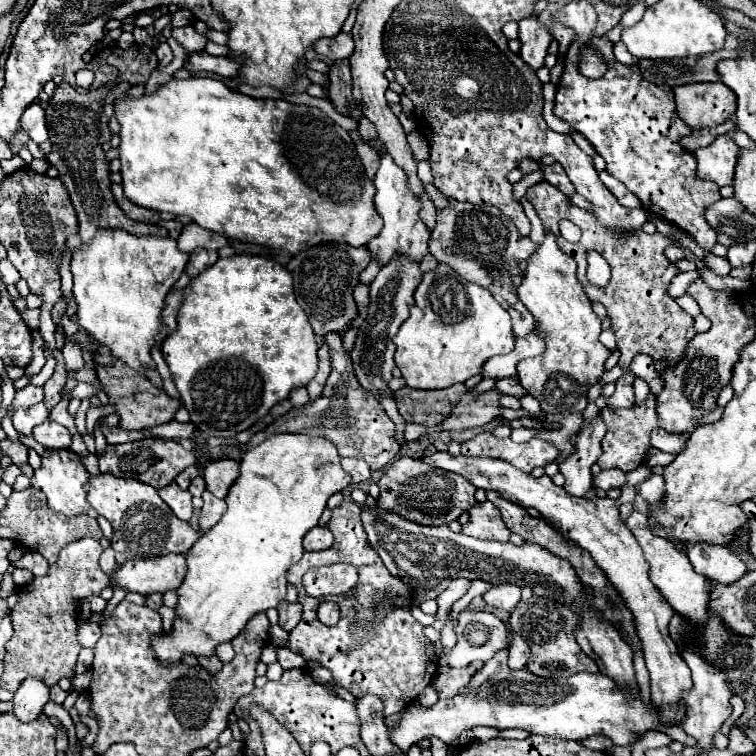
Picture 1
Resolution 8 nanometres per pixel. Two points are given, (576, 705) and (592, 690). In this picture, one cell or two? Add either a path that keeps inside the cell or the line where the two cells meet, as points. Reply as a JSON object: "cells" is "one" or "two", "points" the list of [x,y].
{"cells":"one","points":[[583,699]]}

